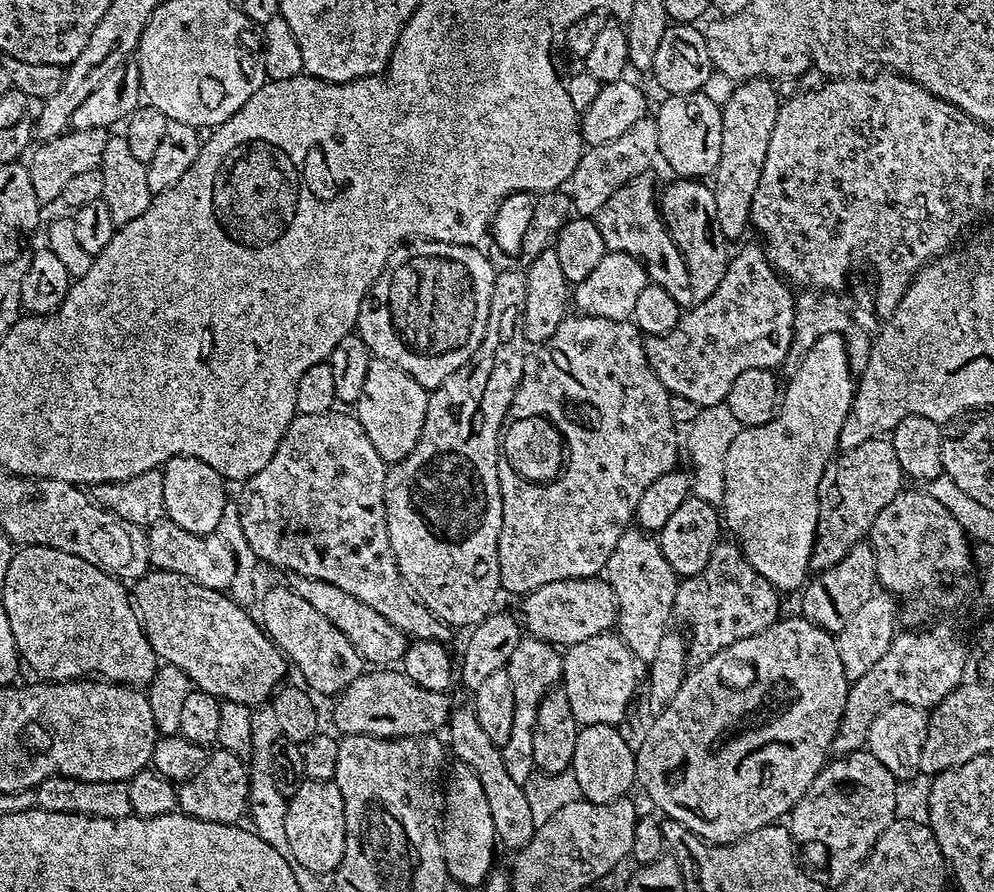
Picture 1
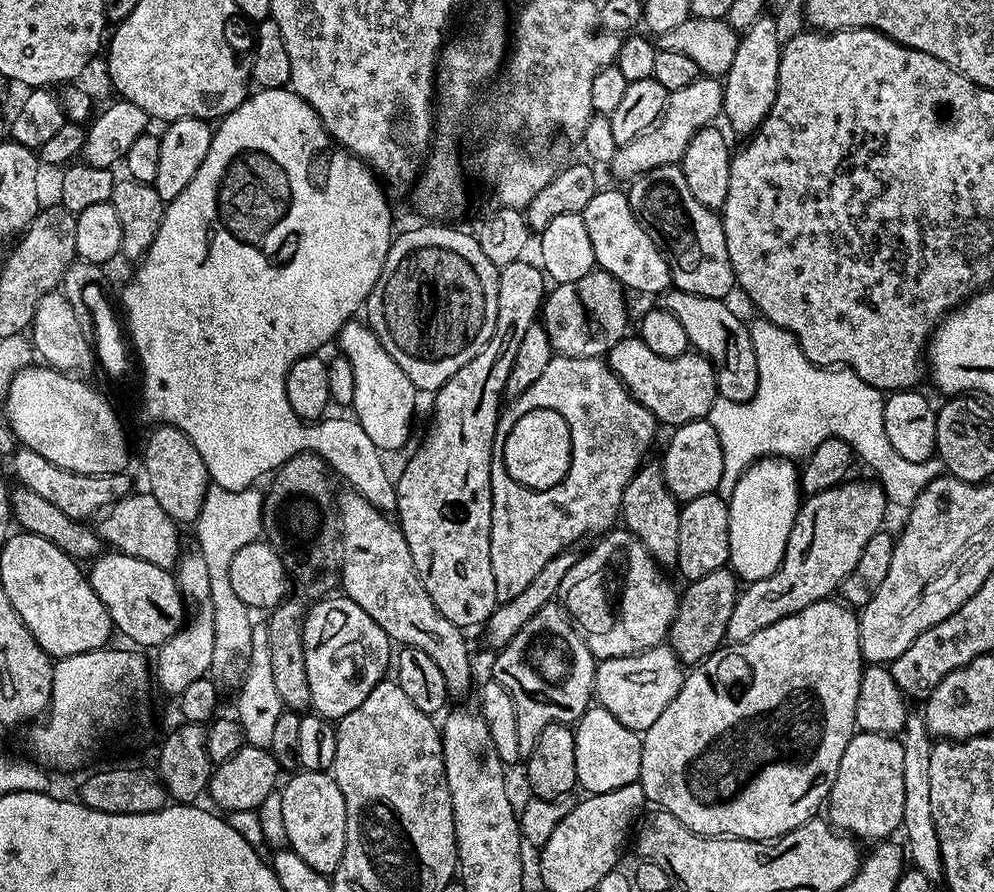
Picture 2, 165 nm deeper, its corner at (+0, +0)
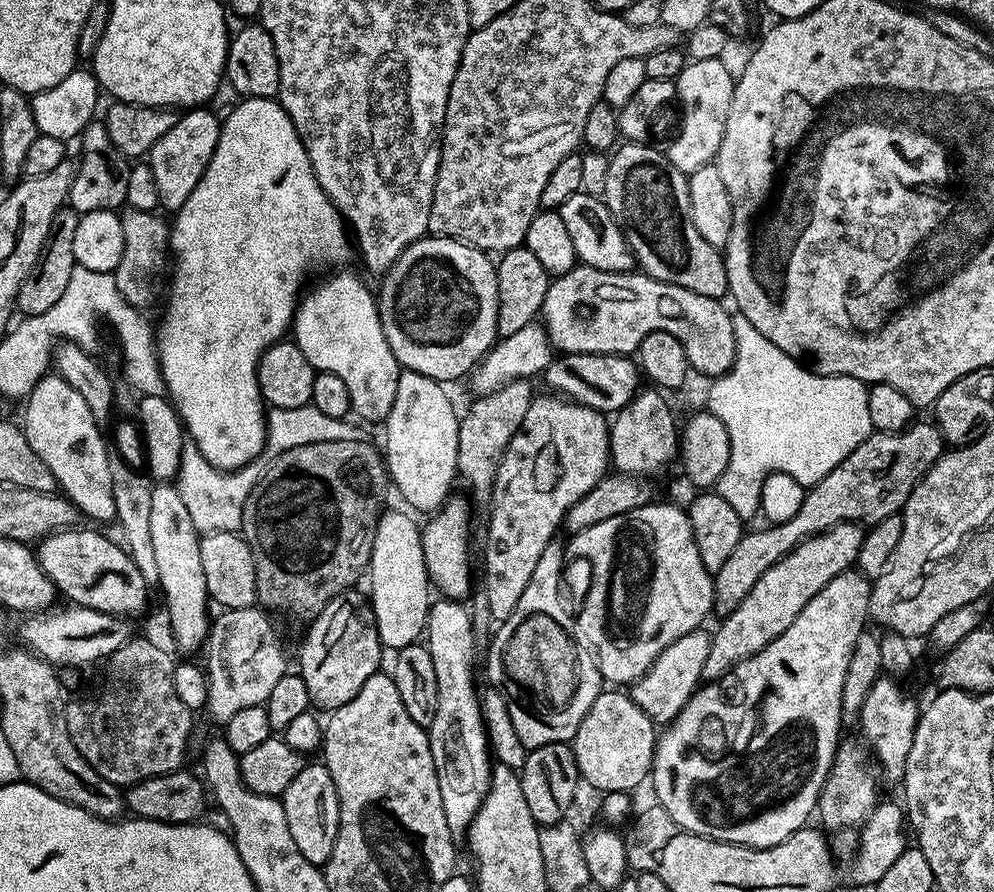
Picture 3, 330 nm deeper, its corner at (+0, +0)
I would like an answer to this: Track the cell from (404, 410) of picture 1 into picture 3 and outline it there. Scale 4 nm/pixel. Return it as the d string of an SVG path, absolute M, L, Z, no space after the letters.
M348 270L337 271L340 272L337 276L322 281L297 303L290 332L298 350L306 354L313 368L338 374L338 378L346 382L352 412L360 415L361 421L384 422L397 393L400 363L386 342L373 289L371 292L358 277L344 271Z

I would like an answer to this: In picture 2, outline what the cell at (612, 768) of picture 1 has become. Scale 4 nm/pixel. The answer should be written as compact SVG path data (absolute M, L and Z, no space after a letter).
M589 706L574 725L574 770L576 783L591 795L606 794L639 781L642 766L641 733L630 730L610 710Z

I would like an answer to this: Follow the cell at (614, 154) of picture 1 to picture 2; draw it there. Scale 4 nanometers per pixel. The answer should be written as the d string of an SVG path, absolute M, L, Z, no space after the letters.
M697 78L690 86L682 86L682 90L674 90L668 94L664 114L656 125L643 132L634 142L617 147L610 163L612 176L616 180L631 182L637 180L643 172L654 170L658 166L679 164L686 154L686 146L690 146L690 138L698 134L698 130L709 127L715 116L724 111L724 86L716 78Z

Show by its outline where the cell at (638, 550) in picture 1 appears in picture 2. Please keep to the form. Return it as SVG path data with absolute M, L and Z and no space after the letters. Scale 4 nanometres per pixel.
M645 463L630 478L626 490L622 494L619 519L623 527L635 534L638 542L646 546L646 550L657 565L675 565L678 558L678 518L681 505L670 494L664 481L664 470L659 463Z

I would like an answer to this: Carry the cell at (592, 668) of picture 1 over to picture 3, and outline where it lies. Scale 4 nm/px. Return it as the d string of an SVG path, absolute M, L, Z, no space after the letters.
M697 630L678 638L678 642L670 642L656 661L630 685L632 700L639 706L652 723L657 726L667 726L676 719L686 706L688 699L697 692L702 684L702 666L706 666L706 654L710 654L711 635L704 630Z

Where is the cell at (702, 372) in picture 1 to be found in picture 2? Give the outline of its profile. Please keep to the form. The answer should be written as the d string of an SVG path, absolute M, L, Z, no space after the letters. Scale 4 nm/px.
M628 334L613 349L609 350L606 355L606 363L609 370L627 388L628 393L642 406L646 406L646 410L650 410L650 414L654 414L661 425L679 426L691 420L703 420L712 409L713 402L718 398L716 370L712 366L712 361L695 350L684 352L678 358L662 358L658 354L654 354L654 350L650 350L650 346L646 346L646 342L642 342L639 335Z

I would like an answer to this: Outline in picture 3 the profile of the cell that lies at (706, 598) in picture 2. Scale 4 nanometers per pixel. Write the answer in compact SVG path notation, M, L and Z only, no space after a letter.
M913 422L901 432L877 432L873 431L871 436L867 436L859 446L851 452L822 482L811 485L804 493L802 510L790 518L790 522L785 524L774 524L763 526L757 532L749 531L741 536L738 546L734 546L734 551L730 553L730 558L726 558L726 566L722 570L714 573L714 608L721 617L726 617L734 610L738 610L738 605L742 603L742 598L754 590L754 582L774 566L774 562L781 560L790 550L794 550L803 540L808 540L812 536L817 536L819 532L830 530L839 524L855 524L859 522L864 526L871 526L882 522L882 518L890 518L897 515L903 509L904 503L910 498L914 486L918 481L931 470L934 462L944 455L946 445L944 436L935 423L919 424Z

